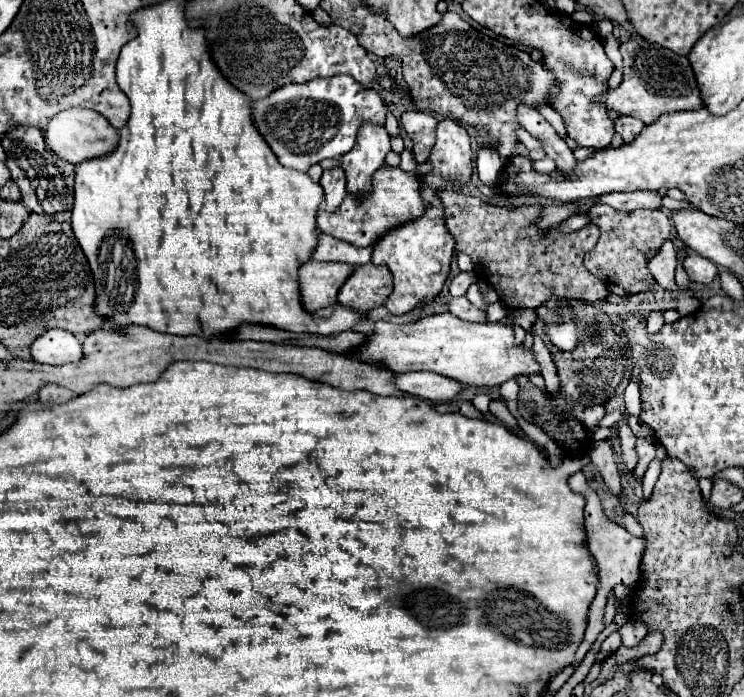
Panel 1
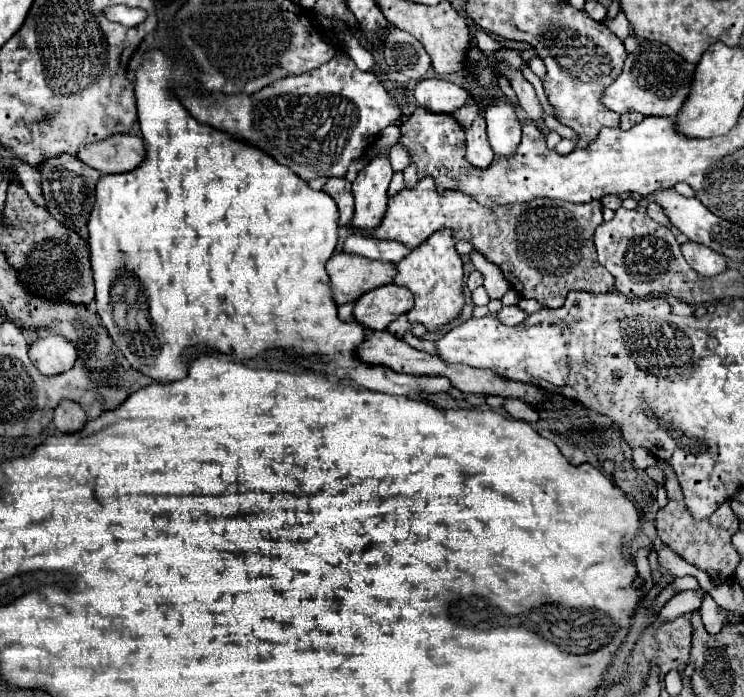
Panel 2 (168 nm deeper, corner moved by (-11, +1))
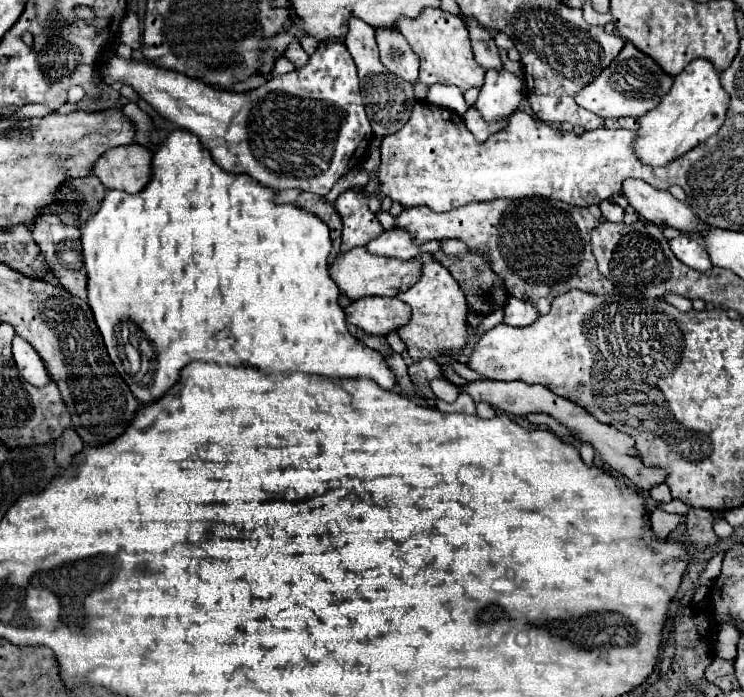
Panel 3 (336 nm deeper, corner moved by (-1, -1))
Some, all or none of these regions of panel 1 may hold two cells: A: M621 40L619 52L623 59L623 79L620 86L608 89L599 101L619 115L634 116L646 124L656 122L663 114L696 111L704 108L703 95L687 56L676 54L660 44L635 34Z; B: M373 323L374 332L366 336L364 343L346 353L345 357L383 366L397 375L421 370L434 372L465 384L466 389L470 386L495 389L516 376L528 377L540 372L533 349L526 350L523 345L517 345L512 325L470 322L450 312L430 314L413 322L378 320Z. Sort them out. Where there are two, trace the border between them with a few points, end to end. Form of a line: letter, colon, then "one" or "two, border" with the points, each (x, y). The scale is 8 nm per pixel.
A: one
B: one

